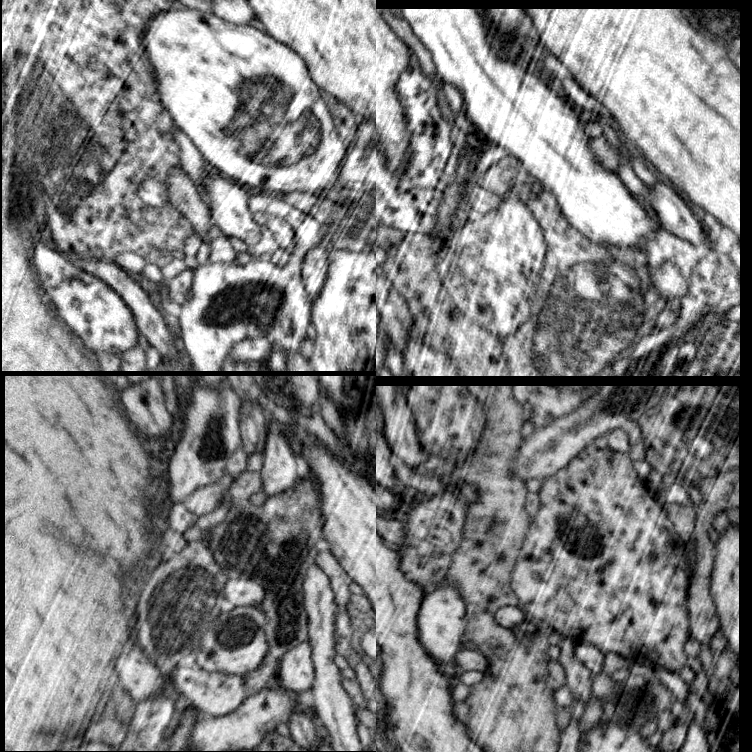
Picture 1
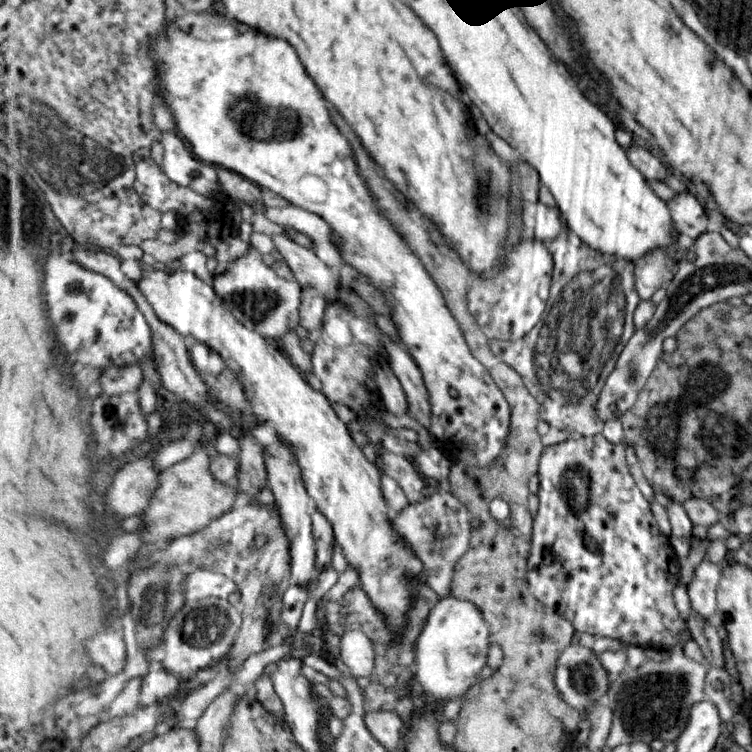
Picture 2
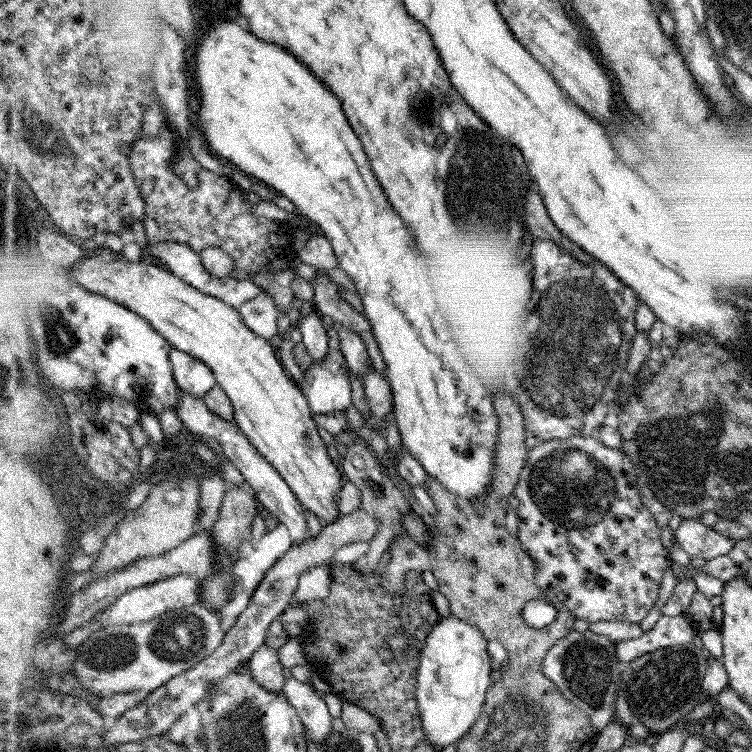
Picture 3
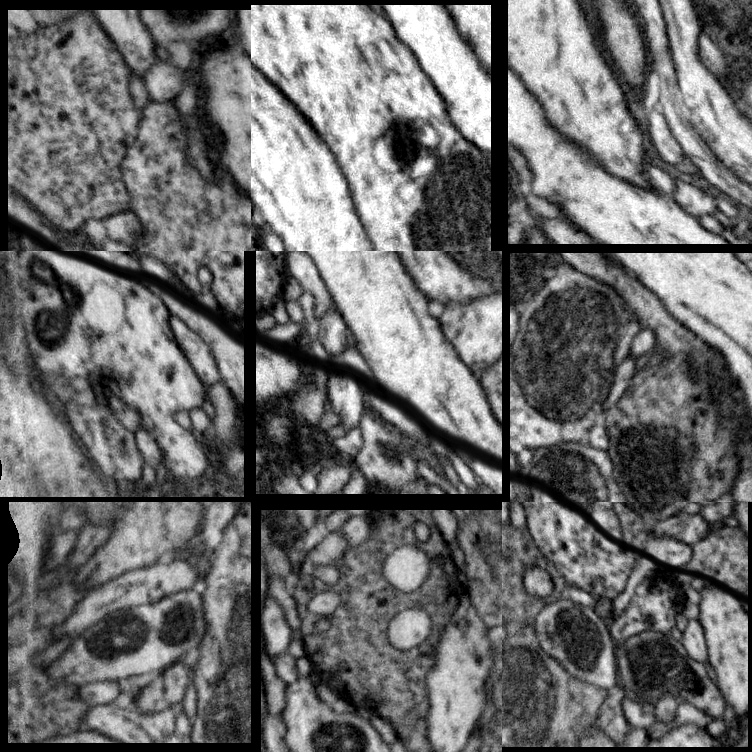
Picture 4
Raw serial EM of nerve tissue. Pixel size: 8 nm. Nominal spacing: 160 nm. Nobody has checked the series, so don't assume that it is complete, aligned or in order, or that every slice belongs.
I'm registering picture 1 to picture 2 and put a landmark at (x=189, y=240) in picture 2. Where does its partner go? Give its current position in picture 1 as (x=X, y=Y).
(x=185, y=246)

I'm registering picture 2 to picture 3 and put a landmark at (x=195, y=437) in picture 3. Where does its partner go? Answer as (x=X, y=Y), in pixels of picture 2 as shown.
(x=197, y=434)

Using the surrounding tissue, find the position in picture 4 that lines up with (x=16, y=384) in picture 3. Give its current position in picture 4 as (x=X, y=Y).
(x=23, y=355)

